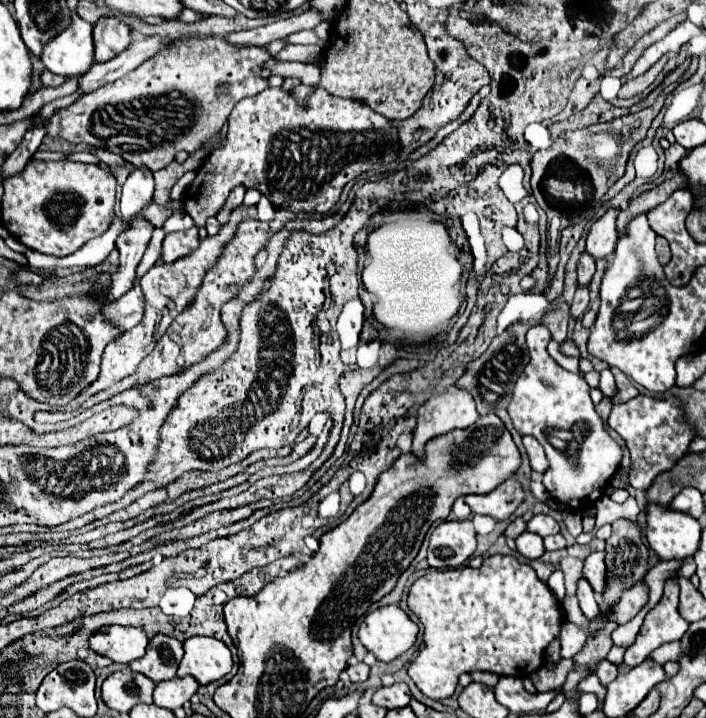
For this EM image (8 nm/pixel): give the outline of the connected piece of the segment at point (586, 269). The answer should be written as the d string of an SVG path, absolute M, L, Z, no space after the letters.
M584 252L578 262L578 286L588 286L594 276L594 270L596 270L594 260L590 260L590 256L586 256L586 252Z

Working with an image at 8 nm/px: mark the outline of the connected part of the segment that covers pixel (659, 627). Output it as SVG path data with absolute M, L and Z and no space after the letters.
M670 578L664 584L662 600L646 614L644 624L636 636L636 642L626 650L624 664L630 668L642 664L658 646L666 642L680 640L686 630L688 622L678 614L678 580Z

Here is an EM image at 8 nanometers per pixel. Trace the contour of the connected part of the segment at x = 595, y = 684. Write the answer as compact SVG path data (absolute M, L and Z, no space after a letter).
M594 674L594 676L588 676L586 680L582 680L580 692L582 692L582 694L584 694L584 692L594 692L594 694L598 694L598 700L600 700L600 702L604 702L604 696L606 696L606 688L600 684L600 680L598 680L596 674Z

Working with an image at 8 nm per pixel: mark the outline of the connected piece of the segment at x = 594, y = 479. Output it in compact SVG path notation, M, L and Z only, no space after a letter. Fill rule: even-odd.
M536 324L528 330L526 344L528 344L528 350L530 350L530 364L516 382L514 396L512 396L512 402L508 406L508 412L510 412L512 424L518 430L518 434L520 436L526 436L526 434L534 436L546 450L550 466L544 472L542 484L546 486L550 496L556 502L560 502L560 504L564 504L572 510L586 510L604 494L608 482L612 480L612 476L620 468L624 452L622 452L622 446L608 434L604 420L596 414L594 404L590 400L590 386L584 382L584 378L580 374L564 370L562 366L558 366L550 358L548 350L546 350L546 344L550 340L552 340L550 330L544 324ZM580 422L584 422L584 428L578 428Z

